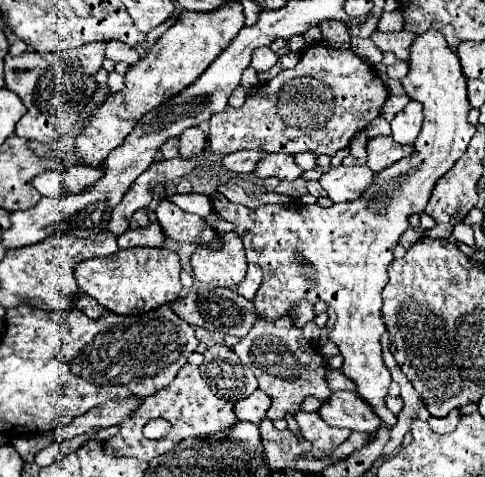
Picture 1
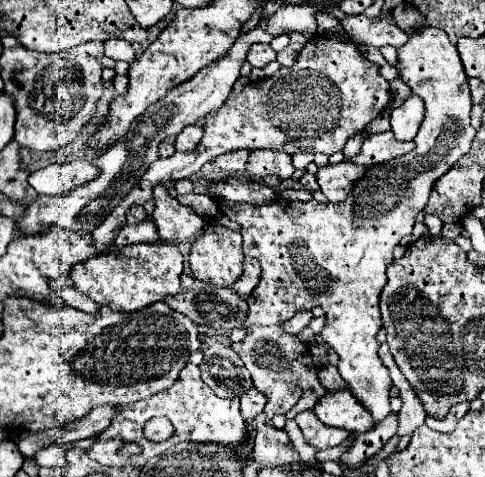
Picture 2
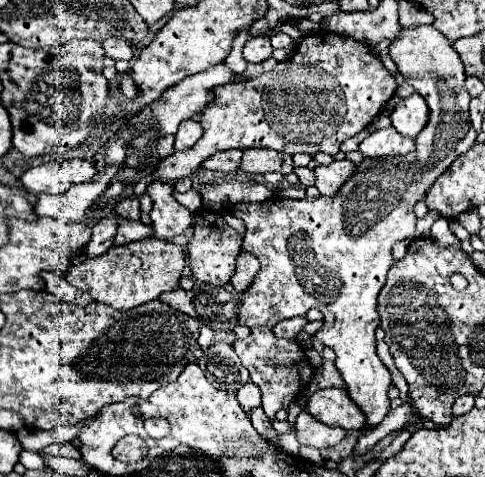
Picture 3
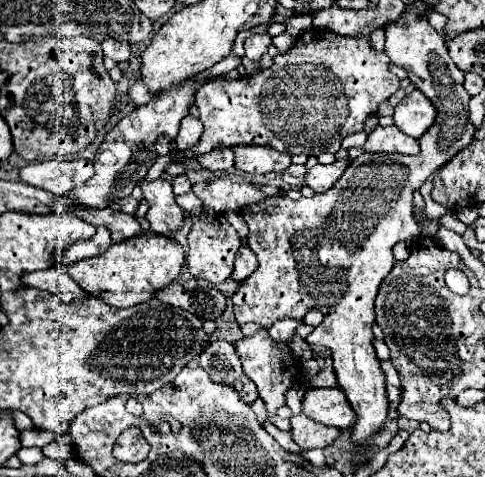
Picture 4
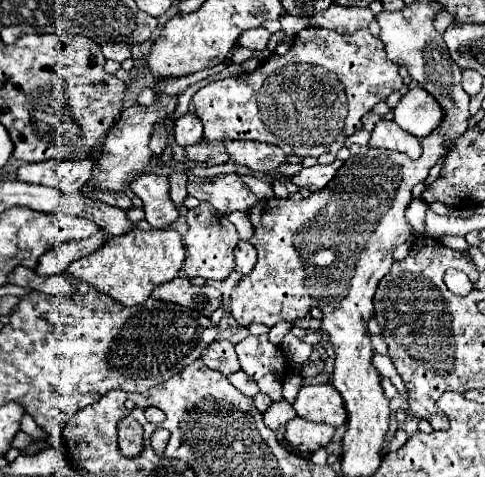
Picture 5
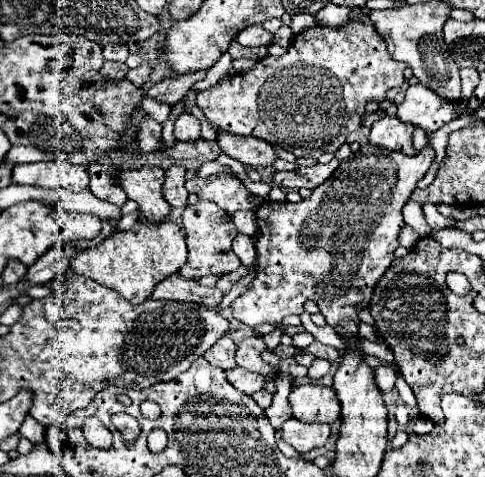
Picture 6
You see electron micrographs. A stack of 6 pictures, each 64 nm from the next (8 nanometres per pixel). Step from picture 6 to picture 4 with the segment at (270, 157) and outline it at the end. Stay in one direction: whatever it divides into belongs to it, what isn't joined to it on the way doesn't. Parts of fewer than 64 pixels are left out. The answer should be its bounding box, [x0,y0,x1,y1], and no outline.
[232,144,290,174]

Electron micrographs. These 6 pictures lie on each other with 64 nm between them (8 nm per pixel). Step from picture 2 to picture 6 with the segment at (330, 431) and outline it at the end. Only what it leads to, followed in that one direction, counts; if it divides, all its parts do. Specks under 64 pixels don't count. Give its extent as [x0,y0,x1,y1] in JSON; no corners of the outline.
[280,418,330,454]

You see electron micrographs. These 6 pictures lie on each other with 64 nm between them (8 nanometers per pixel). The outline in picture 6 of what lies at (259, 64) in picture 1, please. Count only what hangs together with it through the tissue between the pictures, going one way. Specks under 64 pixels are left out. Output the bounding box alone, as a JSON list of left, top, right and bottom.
[236,26,272,46]

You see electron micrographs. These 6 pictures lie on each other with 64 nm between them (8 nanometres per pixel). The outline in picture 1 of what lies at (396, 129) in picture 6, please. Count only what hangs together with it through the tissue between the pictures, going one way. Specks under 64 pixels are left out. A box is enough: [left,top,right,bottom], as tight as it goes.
[366,136,412,172]

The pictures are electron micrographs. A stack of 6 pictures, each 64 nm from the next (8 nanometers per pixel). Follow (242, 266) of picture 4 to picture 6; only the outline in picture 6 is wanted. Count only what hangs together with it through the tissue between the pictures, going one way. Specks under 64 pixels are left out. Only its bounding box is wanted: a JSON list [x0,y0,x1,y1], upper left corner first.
[234,234,256,266]

